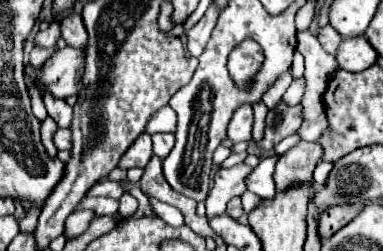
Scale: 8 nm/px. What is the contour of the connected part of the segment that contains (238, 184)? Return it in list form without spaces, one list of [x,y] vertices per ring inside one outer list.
[[[241,163],[235,165],[231,169],[221,167],[215,175],[215,185],[209,191],[209,197],[205,201],[207,205],[207,217],[219,217],[225,213],[225,207],[229,203],[229,199],[233,199],[235,195],[241,195],[247,187],[245,187],[245,177],[251,173],[251,167]]]

